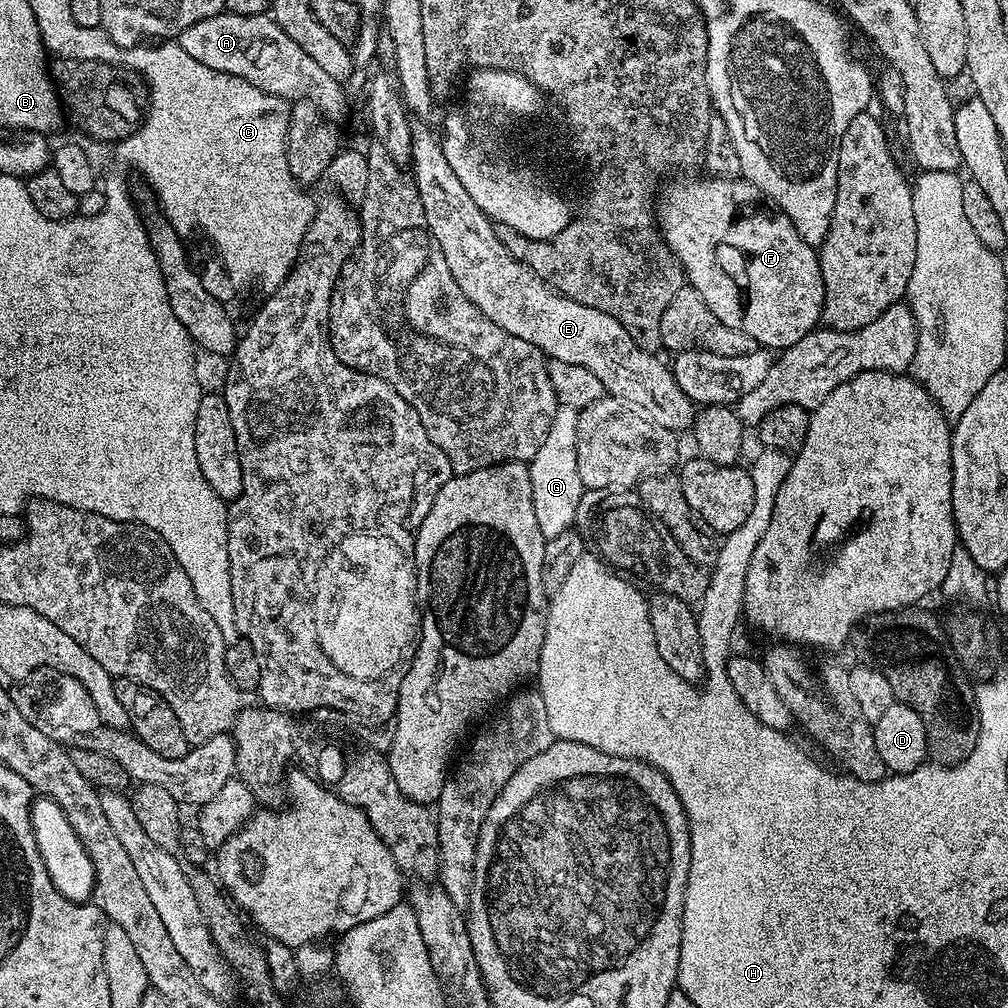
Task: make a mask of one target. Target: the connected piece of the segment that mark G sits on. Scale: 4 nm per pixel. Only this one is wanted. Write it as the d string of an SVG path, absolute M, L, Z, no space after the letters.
M557 405L555 418L538 453L529 463L531 470L534 514L538 528L546 540L557 537L573 527L577 506L584 491L578 475L577 432L579 409Z

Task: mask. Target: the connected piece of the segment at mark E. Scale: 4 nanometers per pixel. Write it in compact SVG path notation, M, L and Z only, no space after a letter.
M428 128L412 129L412 158L410 175L416 182L416 189L422 202L424 222L428 226L428 233L438 242L442 250L442 258L446 258L446 266L450 266L450 274L454 274L454 282L458 282L458 290L494 322L494 326L502 326L506 334L514 334L514 338L522 338L522 342L530 342L539 352L544 353L548 360L558 362L574 362L574 366L586 366L590 374L598 377L602 382L605 393L617 396L626 402L634 402L634 406L642 406L646 414L658 426L669 428L670 431L680 434L682 430L691 429L696 419L697 405L693 404L687 394L678 386L671 367L663 364L659 355L644 352L626 334L622 322L610 318L610 314L602 314L602 310L594 310L594 306L582 306L582 302L574 302L570 298L557 292L545 280L538 278L522 262L515 260L506 250L506 246L498 238L493 221L478 206L474 206L474 198L466 194L462 182L450 170L450 162L446 162L444 145L441 137L436 136Z

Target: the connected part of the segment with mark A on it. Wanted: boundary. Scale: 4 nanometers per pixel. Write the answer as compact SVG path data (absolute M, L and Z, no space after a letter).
M225 10L182 30L178 43L190 58L202 62L202 66L242 78L250 82L250 86L258 86L258 90L289 102L309 100L328 120L340 122L348 112L345 85L330 78L282 26L272 21L271 15L243 16Z

